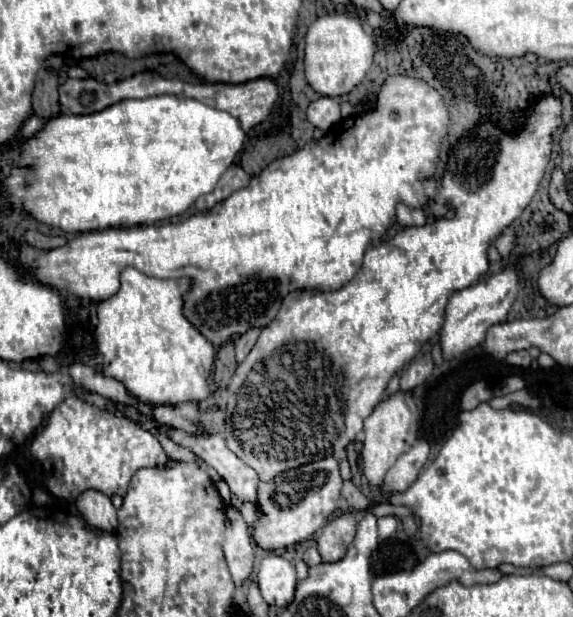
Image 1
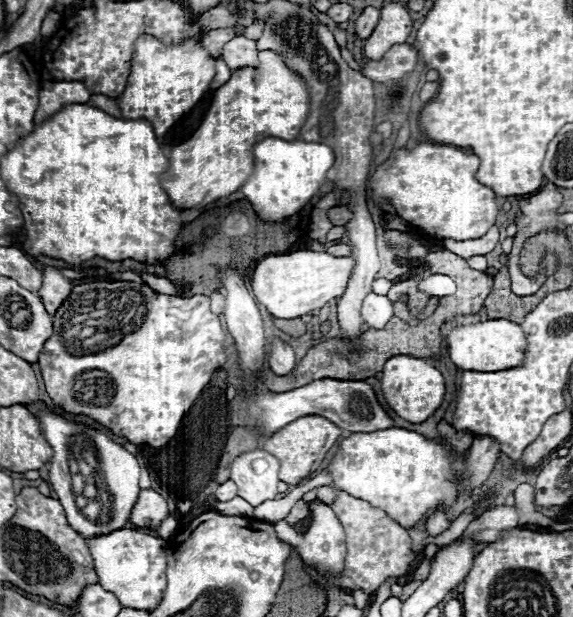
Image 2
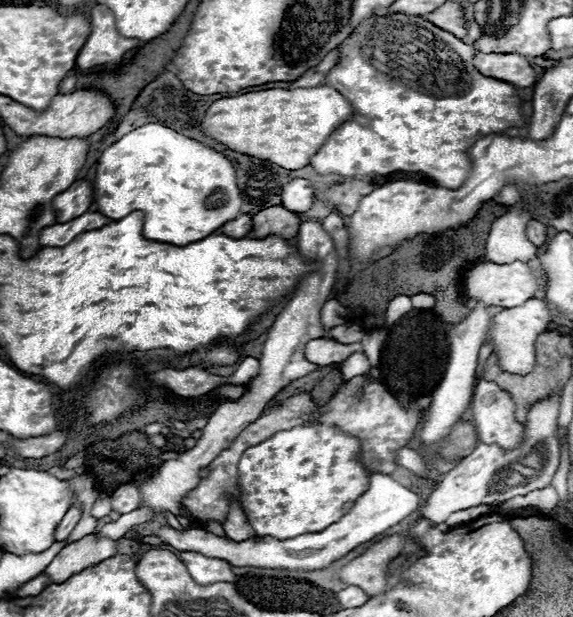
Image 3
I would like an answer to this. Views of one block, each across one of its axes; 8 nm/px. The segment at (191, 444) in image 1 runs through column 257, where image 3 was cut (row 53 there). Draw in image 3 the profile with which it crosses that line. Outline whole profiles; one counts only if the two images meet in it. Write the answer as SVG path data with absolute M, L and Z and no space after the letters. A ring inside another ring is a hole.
M474 50L474 66L490 78L526 88L536 82L534 68L518 54L484 54Z

